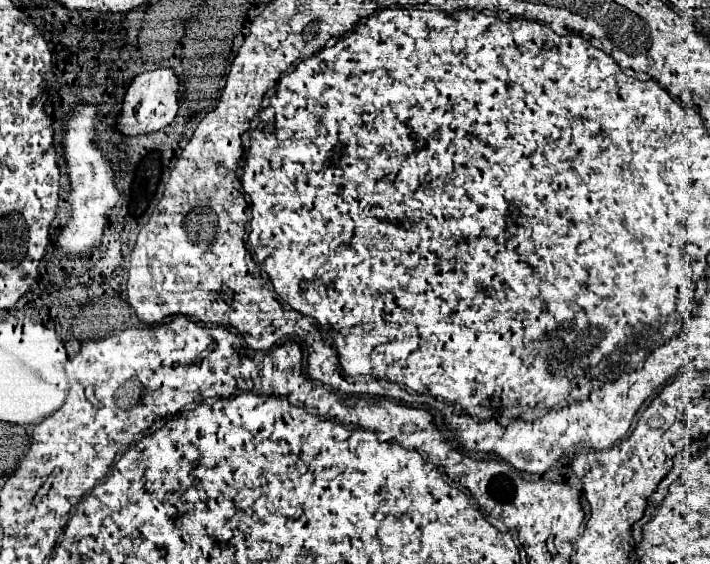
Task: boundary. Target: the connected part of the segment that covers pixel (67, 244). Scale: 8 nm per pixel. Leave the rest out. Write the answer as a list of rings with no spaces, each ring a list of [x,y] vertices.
[[[78,104],[74,112],[66,116],[66,132],[64,132],[64,158],[68,162],[68,176],[72,184],[72,192],[68,202],[72,206],[72,218],[66,228],[58,234],[58,244],[66,254],[90,254],[102,240],[102,230],[106,226],[106,214],[114,208],[120,194],[112,180],[110,164],[104,160],[98,144],[94,142],[94,122],[96,122],[98,106]]]

